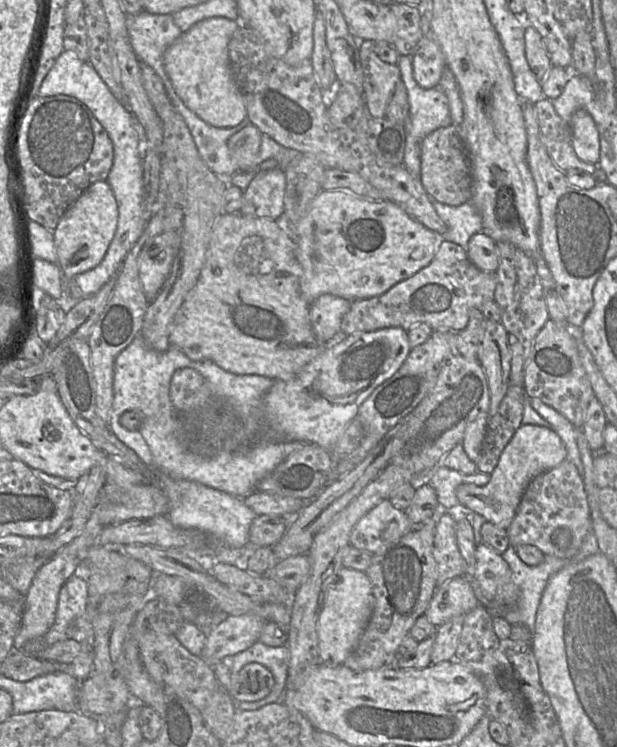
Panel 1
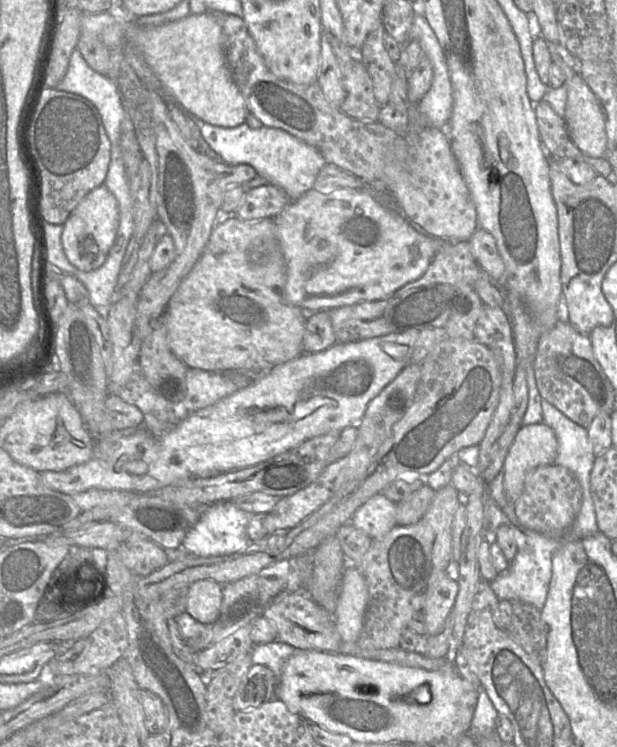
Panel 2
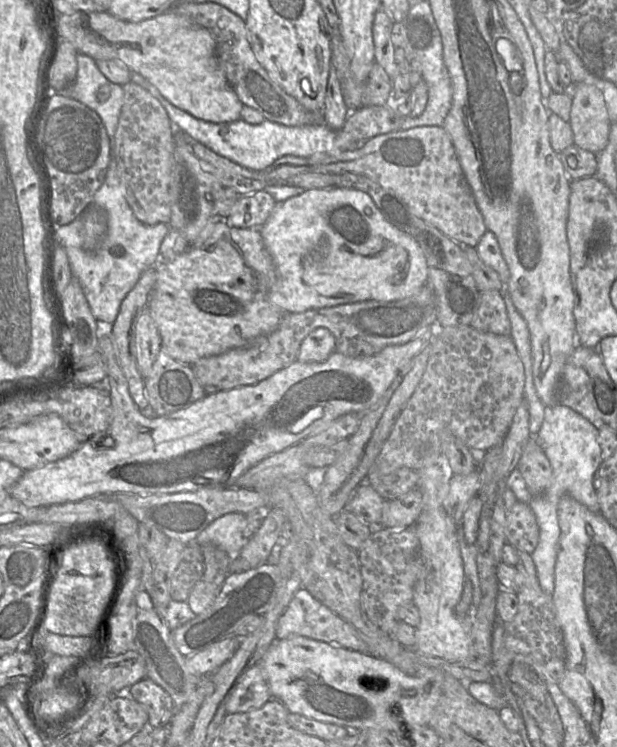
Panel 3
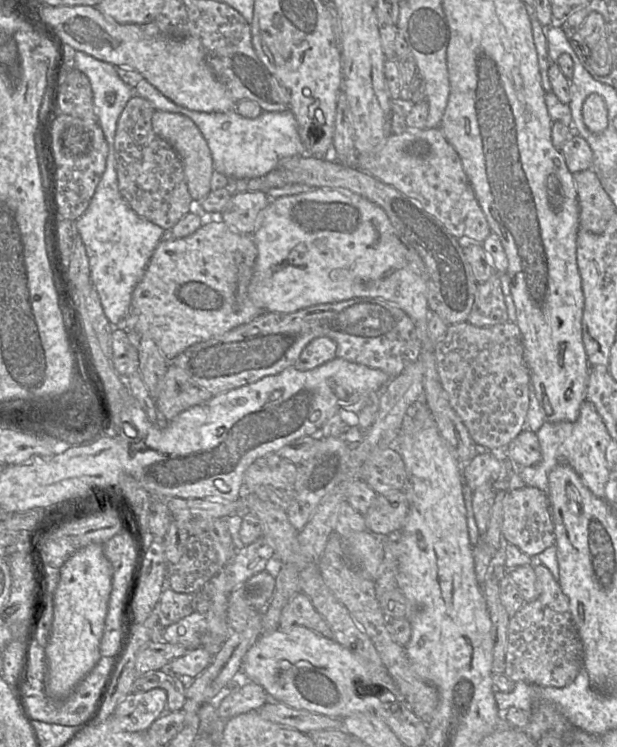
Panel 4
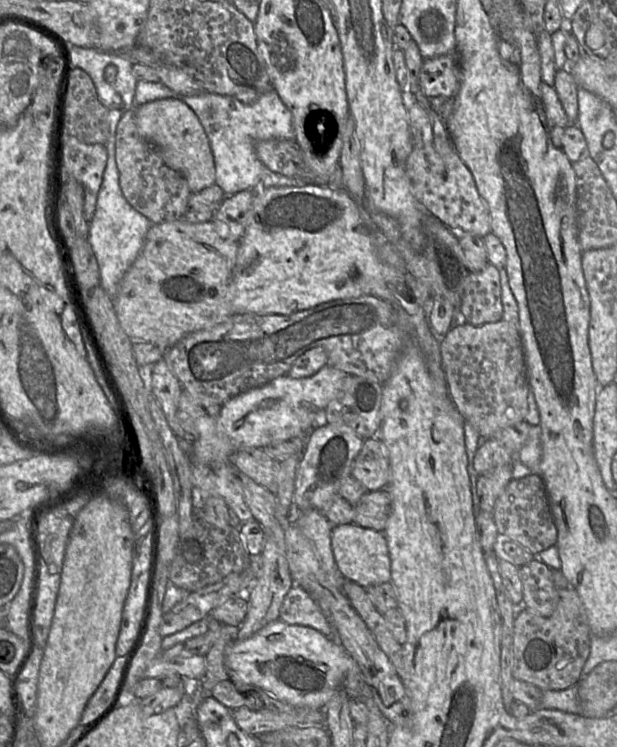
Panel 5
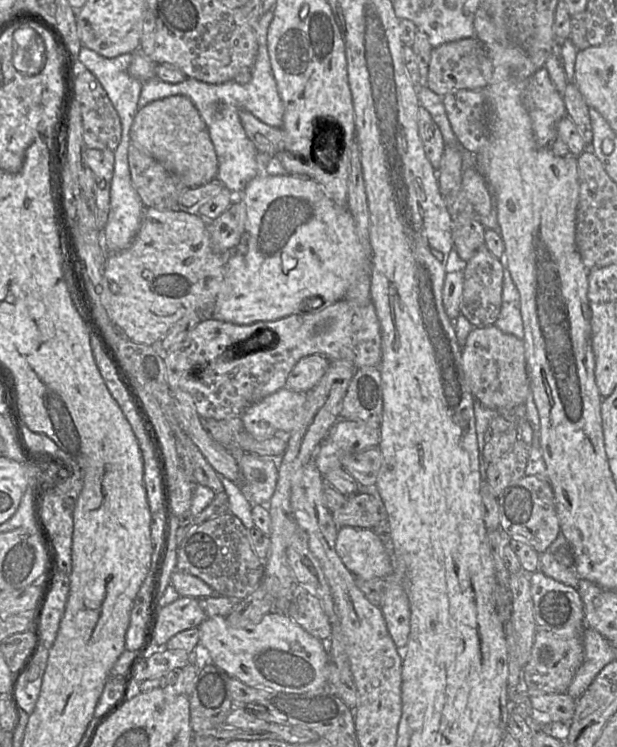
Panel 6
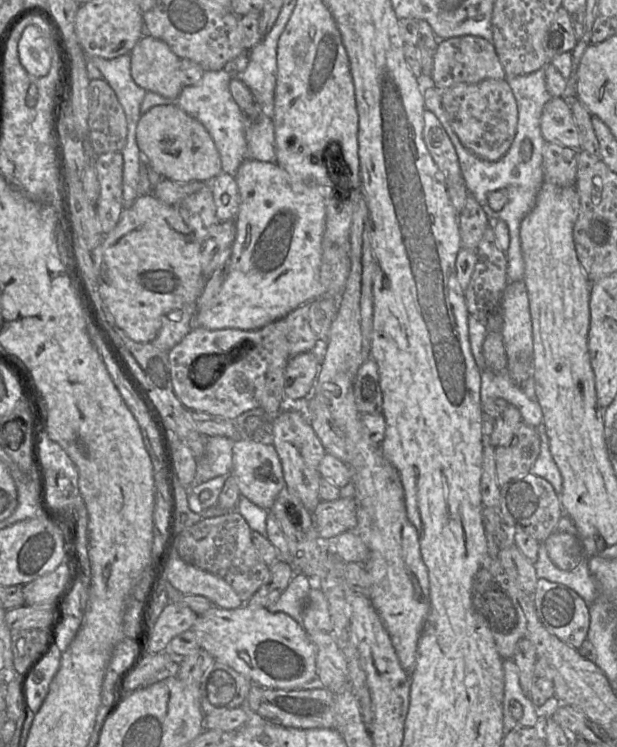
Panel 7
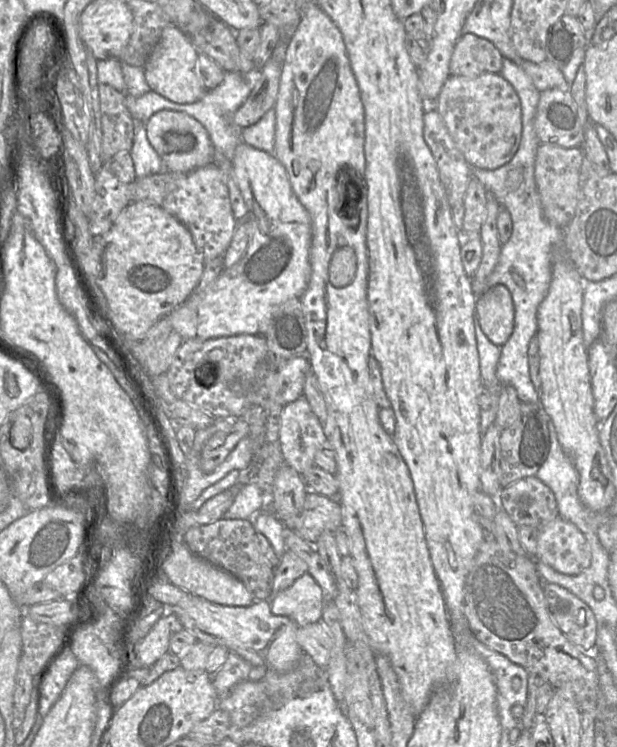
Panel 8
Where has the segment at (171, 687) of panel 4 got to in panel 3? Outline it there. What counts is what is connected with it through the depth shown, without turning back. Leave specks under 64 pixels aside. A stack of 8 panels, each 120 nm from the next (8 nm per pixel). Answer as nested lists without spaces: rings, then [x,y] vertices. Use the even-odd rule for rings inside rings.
[[[144,678],[129,687],[131,697],[140,703],[148,714],[148,724],[154,728],[167,728],[174,715],[171,696],[149,678]]]

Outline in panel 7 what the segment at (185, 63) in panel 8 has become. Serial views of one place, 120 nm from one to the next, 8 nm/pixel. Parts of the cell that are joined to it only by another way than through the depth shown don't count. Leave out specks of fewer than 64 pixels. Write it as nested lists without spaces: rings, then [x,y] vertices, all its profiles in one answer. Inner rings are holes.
[[[144,35],[130,55],[131,76],[138,86],[165,98],[180,94],[184,87],[180,79],[181,59],[165,42]]]

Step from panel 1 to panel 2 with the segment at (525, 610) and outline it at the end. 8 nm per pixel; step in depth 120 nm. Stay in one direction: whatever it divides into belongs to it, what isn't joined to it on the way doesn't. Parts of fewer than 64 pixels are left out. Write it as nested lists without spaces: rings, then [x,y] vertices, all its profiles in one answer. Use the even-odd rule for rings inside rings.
[[[524,530],[527,544],[518,550],[506,570],[489,581],[489,585],[499,601],[520,601],[541,610],[546,602],[552,576],[552,558],[557,549],[566,541],[562,537],[551,537],[533,530]]]

